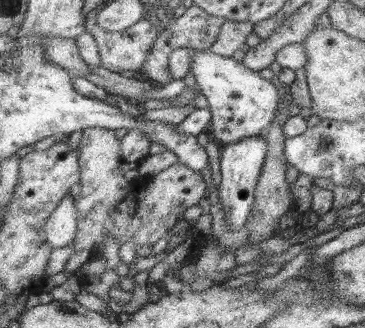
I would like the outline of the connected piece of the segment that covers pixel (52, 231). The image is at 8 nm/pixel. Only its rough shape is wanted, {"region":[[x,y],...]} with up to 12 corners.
{"region":[[72,194],[51,212],[44,230],[54,249],[66,248],[77,233]]}

